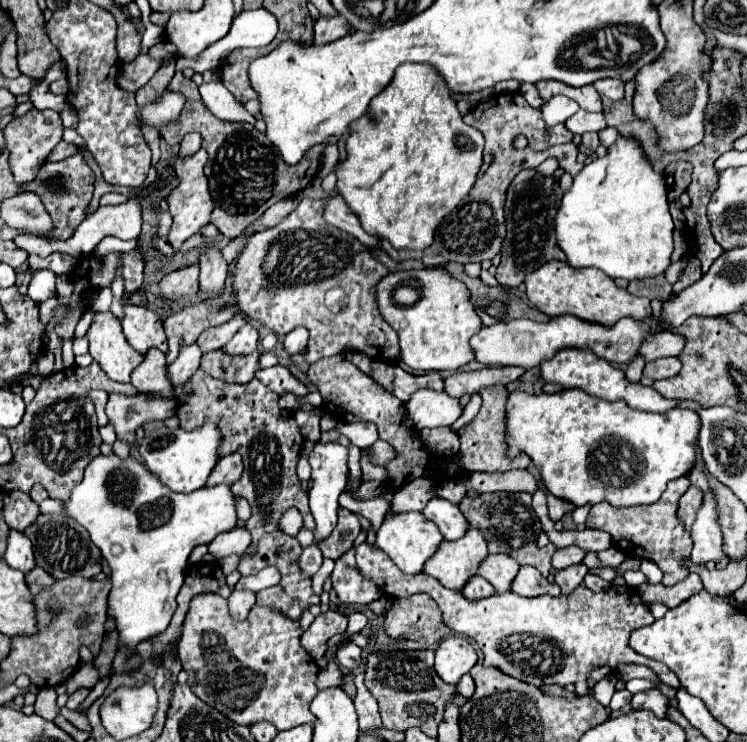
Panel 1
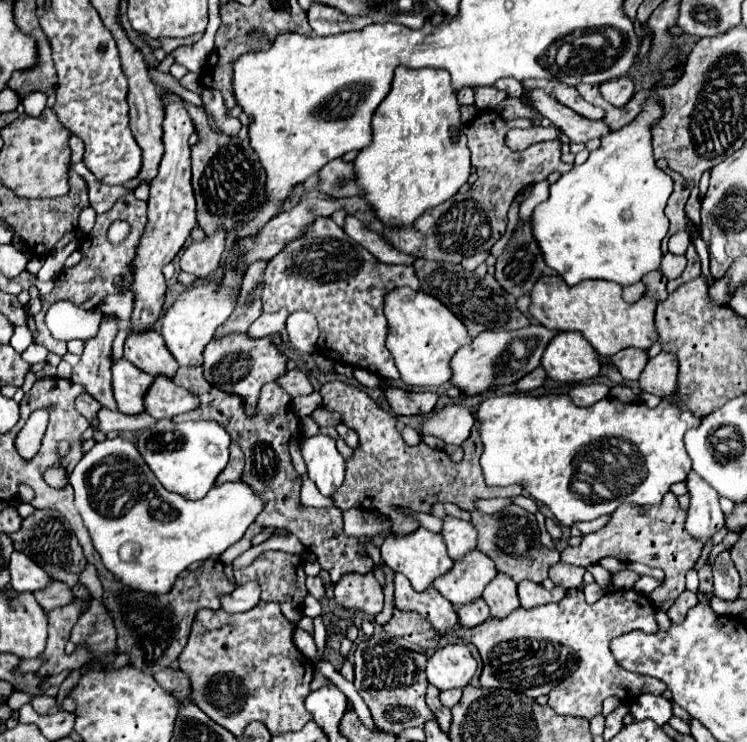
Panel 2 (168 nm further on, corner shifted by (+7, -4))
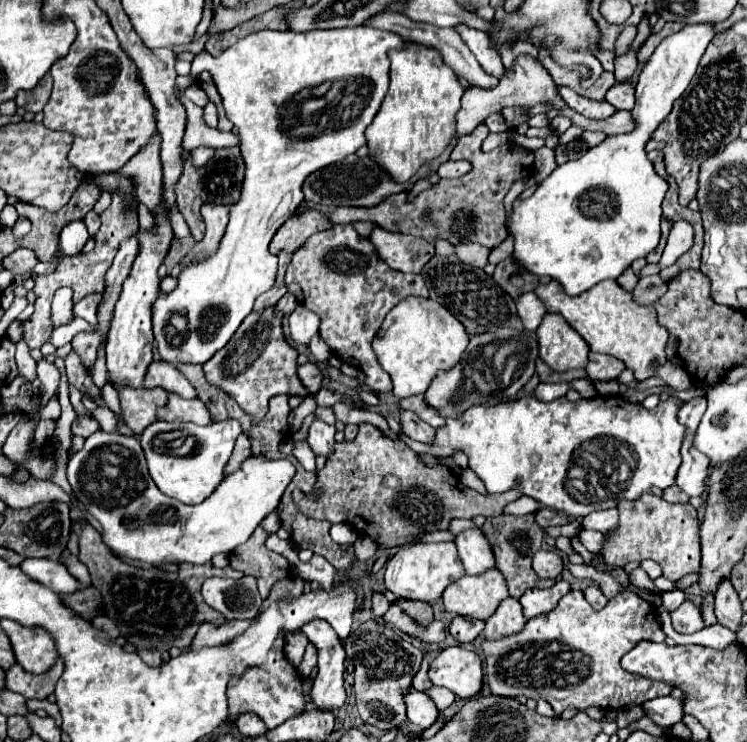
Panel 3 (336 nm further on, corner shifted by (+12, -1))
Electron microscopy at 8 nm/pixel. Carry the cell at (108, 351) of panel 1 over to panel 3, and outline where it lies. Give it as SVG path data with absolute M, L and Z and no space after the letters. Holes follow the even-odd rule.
M120 389L120 405L126 425L140 435L158 419L158 409L168 403L168 393L162 389Z

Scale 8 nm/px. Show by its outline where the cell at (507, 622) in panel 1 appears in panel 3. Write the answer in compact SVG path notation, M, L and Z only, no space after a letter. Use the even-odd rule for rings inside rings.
M572 589L568 595L560 599L560 605L552 613L530 619L528 625L524 627L524 633L504 637L504 641L484 641L482 647L486 655L486 677L490 691L494 695L502 697L524 695L528 699L546 699L556 713L562 713L568 707L576 707L580 711L588 707L622 709L628 705L642 705L662 695L670 695L672 691L670 683L632 675L620 667L620 659L626 655L626 651L636 647L640 641L664 643L664 639L666 635L656 621L656 607L652 607L638 595L624 591L614 599L610 599L602 611L594 611L584 599L584 593L580 589Z

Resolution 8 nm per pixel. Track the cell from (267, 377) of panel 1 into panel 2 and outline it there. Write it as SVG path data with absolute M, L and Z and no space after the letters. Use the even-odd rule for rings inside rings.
M289 370L285 372L281 378L277 378L277 384L281 384L281 388L291 396L307 396L313 392L311 382L307 380L307 376L301 370Z

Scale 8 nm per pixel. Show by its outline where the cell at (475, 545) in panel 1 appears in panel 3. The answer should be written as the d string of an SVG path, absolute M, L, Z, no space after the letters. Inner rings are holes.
M490 569L480 577L464 575L464 579L454 581L444 591L442 601L446 611L452 615L486 621L506 597L510 595L502 573L498 569Z

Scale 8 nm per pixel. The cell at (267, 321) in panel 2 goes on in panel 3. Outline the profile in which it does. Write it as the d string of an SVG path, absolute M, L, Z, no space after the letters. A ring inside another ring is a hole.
M286 293L286 295L276 303L276 309L282 311L282 313L292 313L292 311L296 309L296 305L298 305L298 301L296 301L294 293Z

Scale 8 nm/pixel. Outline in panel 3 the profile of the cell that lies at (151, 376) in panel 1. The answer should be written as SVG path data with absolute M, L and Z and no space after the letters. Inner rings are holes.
M176 395L168 397L168 405L164 409L160 409L160 417L166 421L190 421L196 425L212 423L206 405L200 399L188 401L188 399L182 399Z

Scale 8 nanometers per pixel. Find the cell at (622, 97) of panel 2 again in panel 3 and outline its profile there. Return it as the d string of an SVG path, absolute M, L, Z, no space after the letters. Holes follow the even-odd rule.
M622 83L622 85L610 87L608 93L606 93L606 101L610 105L614 105L616 109L632 111L632 107L634 107L634 87L632 87L632 83Z

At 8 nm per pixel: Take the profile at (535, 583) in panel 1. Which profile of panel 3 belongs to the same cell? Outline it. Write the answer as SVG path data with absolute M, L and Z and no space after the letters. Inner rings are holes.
M560 579L556 581L554 587L550 589L530 589L528 593L524 593L520 597L520 603L522 603L522 609L524 609L524 615L528 619L532 617L538 617L538 615L546 615L550 611L556 609L558 601L570 591L570 583Z

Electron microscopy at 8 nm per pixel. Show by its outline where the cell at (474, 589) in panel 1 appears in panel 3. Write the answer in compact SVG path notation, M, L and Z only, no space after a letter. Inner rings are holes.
M454 617L450 623L450 633L458 643L470 643L480 637L484 629L482 621L468 621L468 617Z

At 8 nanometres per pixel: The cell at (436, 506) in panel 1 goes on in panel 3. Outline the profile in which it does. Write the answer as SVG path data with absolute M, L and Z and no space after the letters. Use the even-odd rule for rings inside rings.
M468 529L456 537L458 555L468 575L482 575L496 567L494 551L480 529Z

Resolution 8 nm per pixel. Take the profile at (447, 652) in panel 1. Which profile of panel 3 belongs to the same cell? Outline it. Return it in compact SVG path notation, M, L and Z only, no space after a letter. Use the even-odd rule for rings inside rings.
M448 647L430 665L434 685L450 689L460 699L472 699L482 689L482 659L464 647Z

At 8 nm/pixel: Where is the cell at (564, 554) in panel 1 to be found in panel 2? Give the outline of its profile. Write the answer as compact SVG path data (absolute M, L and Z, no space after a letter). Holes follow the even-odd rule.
M667 492L659 506L621 504L601 530L583 534L577 548L567 546L561 552L561 560L571 566L589 566L603 556L613 556L621 562L641 562L653 568L661 568L665 572L665 580L651 592L651 602L655 606L661 606L665 600L673 600L685 590L685 572L689 570L689 564L695 566L701 554L701 544L693 542L693 538L685 534L683 524L685 510L679 508L677 496L673 492Z

